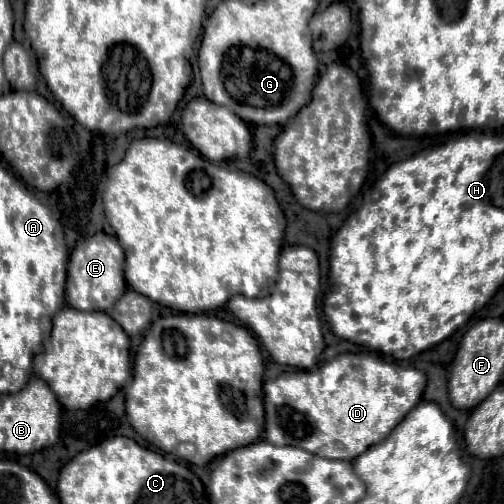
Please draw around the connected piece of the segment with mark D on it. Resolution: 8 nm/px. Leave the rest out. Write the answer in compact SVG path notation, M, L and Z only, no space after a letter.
M344 353L336 356L334 360L326 362L310 370L286 371L274 380L264 382L264 408L266 408L266 440L270 444L276 446L296 446L302 450L308 450L312 454L324 456L324 458L332 458L332 460L354 460L356 456L360 456L370 444L378 442L382 436L386 436L420 400L422 400L422 392L426 388L426 374L414 367L403 367L396 362L389 362L375 353Z

